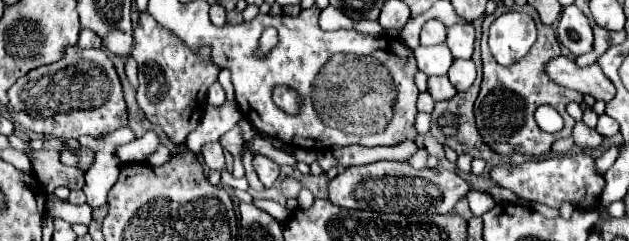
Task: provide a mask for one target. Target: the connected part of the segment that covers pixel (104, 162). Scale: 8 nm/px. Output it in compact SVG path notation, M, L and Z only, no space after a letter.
M121 127L121 129L105 135L105 137L101 137L101 141L97 141L93 137L81 137L79 139L81 145L87 145L95 151L95 163L85 173L87 183L83 187L83 191L87 195L87 205L91 209L97 209L97 207L107 203L107 193L117 181L121 161L113 155L113 149L117 145L129 143L133 139L135 139L135 133L129 127Z

